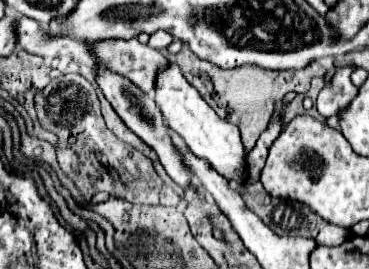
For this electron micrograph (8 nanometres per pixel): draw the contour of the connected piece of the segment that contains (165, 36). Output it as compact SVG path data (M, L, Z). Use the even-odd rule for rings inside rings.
M158 30L156 34L152 34L150 36L150 42L148 42L148 46L152 46L152 48L168 48L170 46L170 42L172 42L172 36L168 34L168 32L164 32L164 30Z

